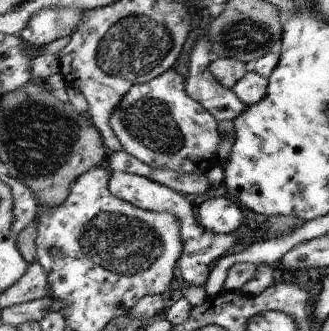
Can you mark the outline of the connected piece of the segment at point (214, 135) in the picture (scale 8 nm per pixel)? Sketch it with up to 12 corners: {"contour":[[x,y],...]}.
{"contour":[[172,67],[110,120],[154,169],[206,172],[216,117]]}

